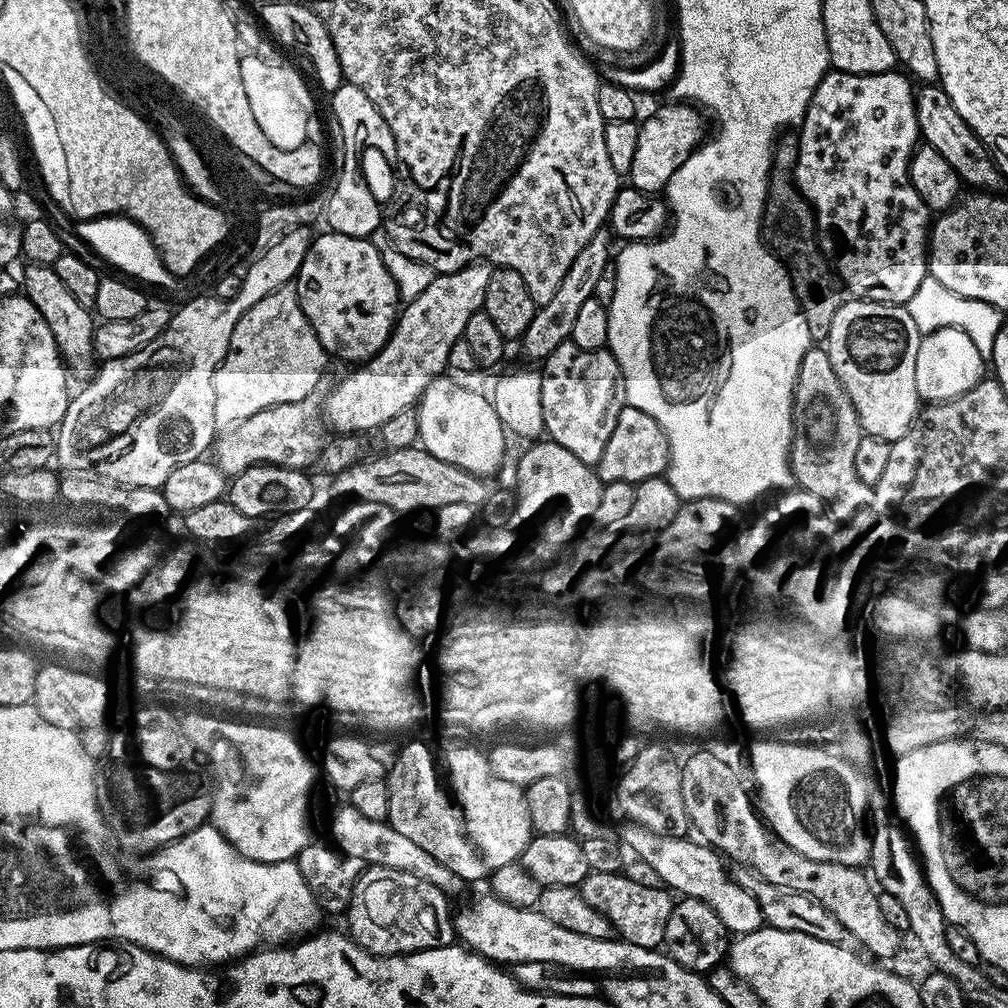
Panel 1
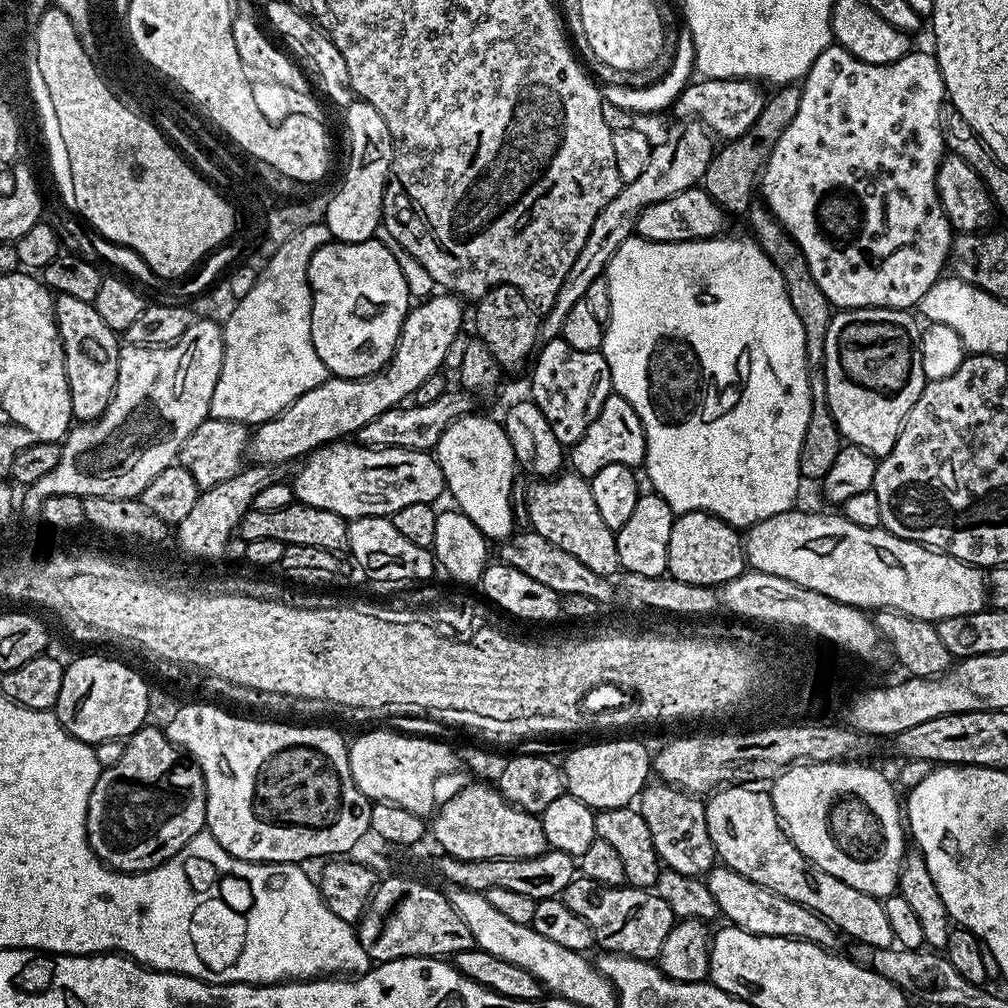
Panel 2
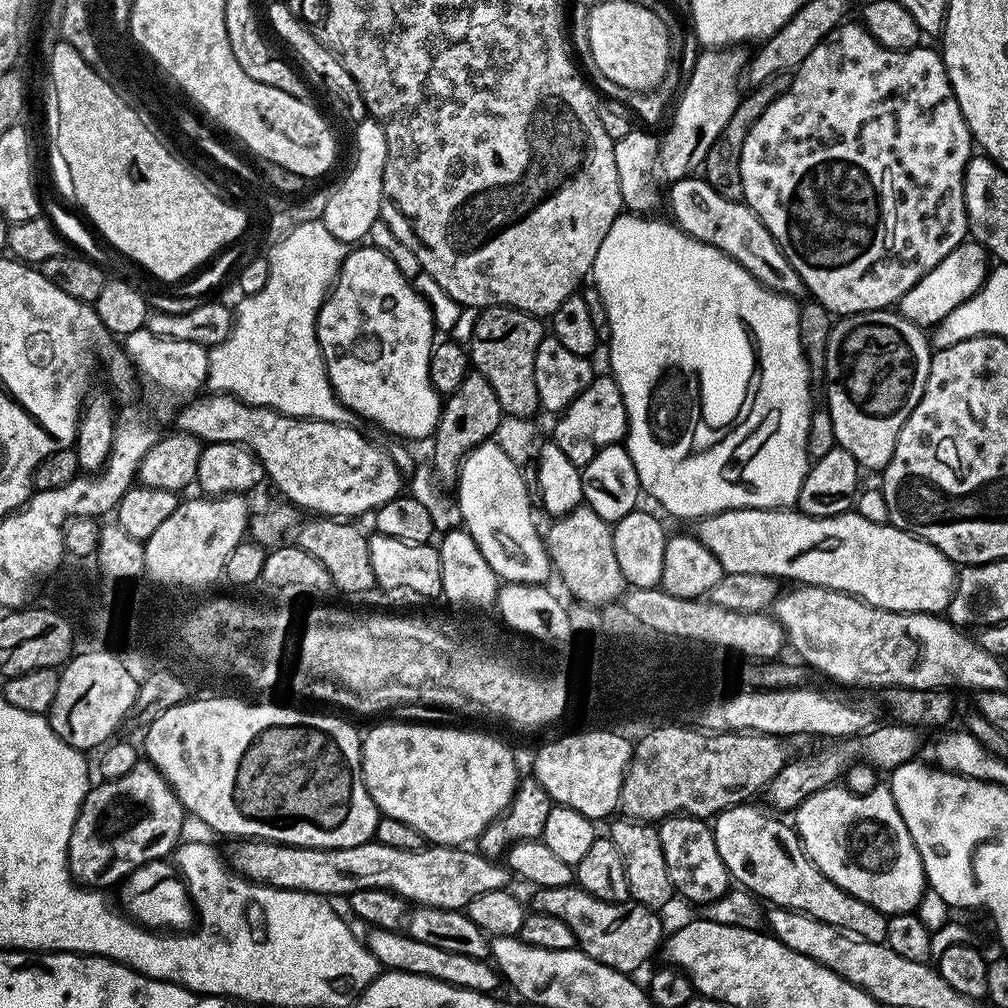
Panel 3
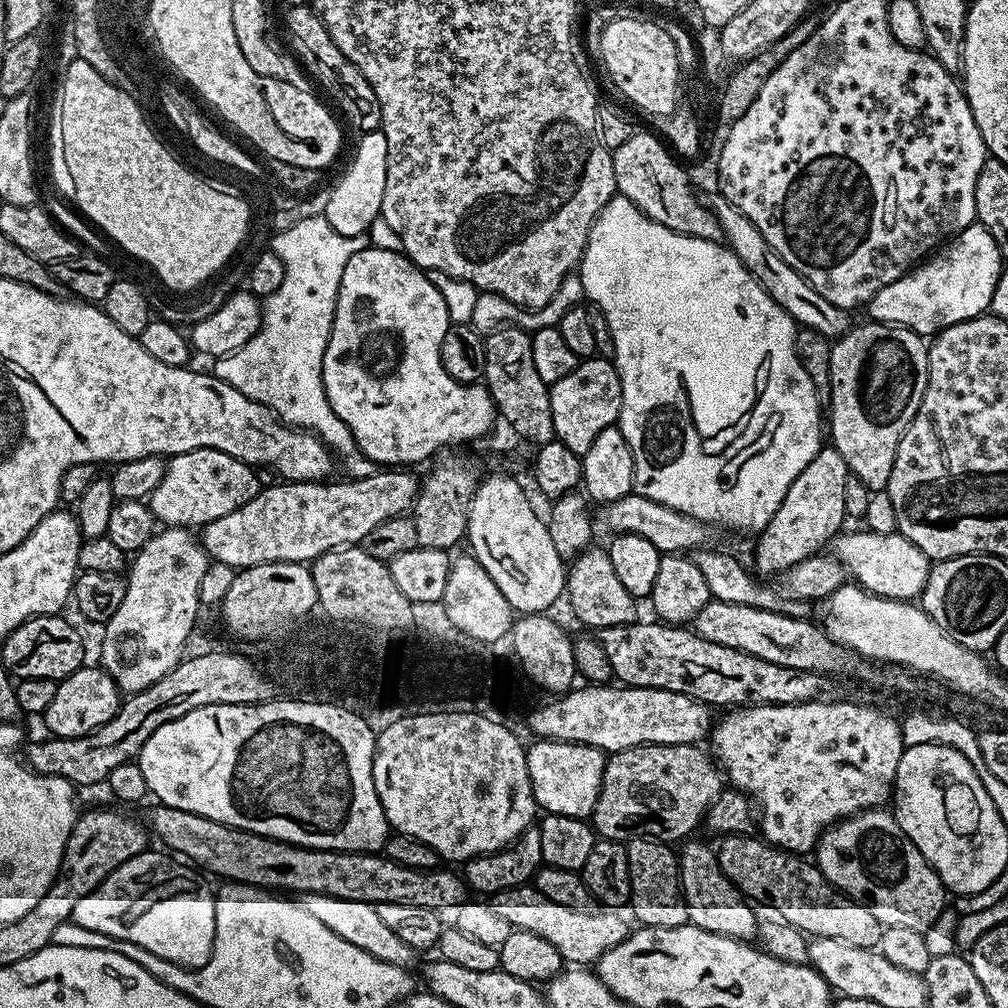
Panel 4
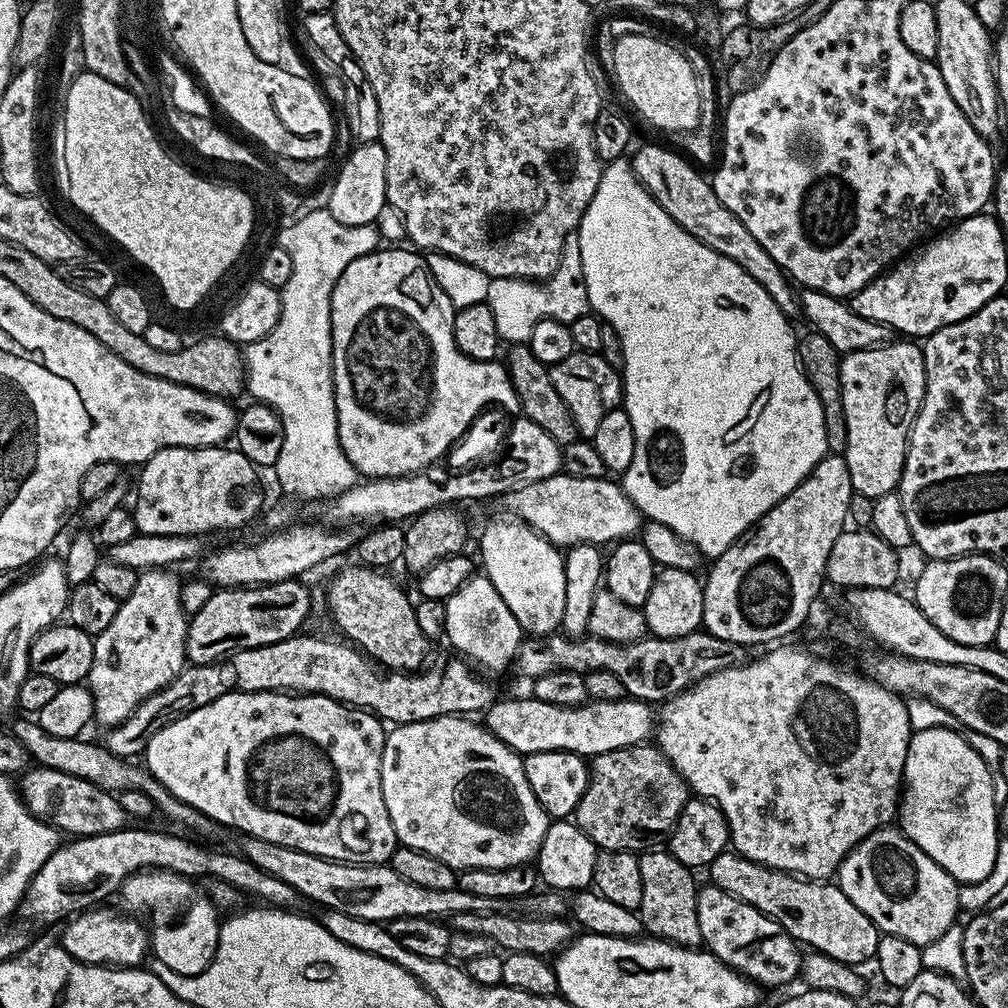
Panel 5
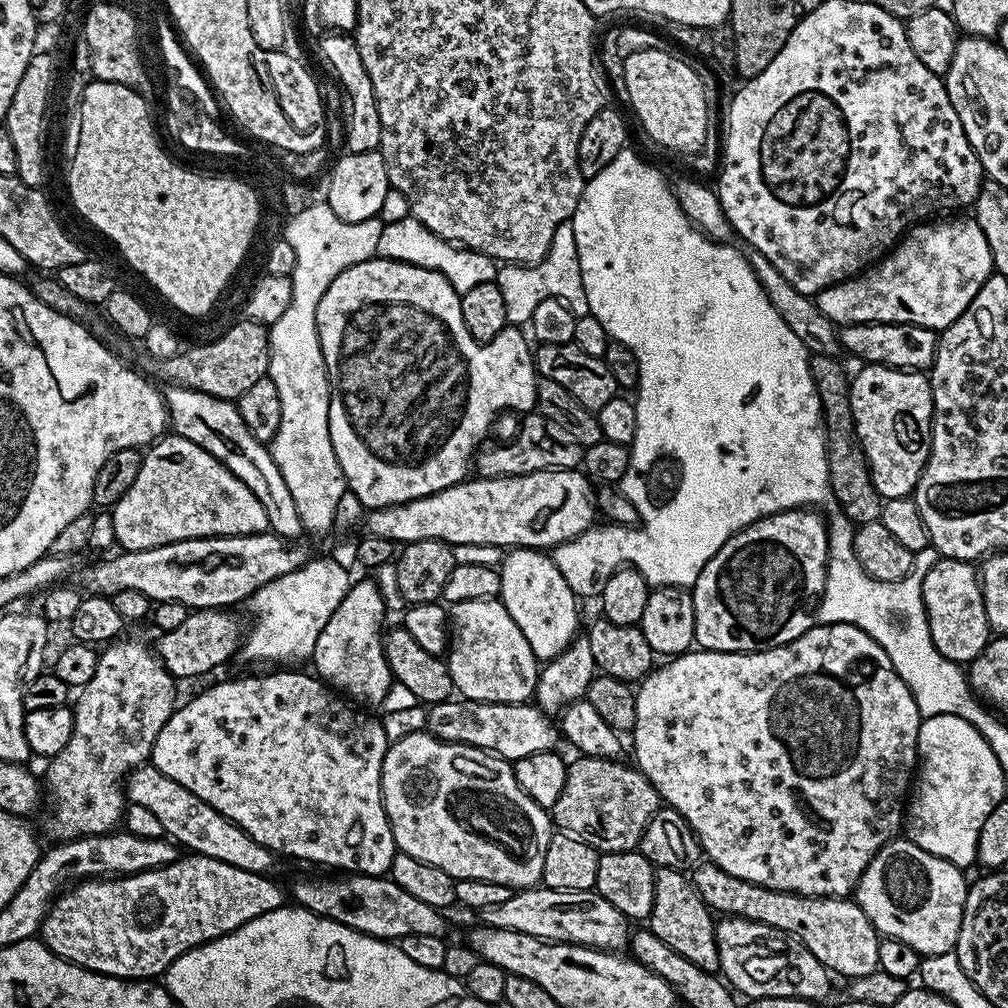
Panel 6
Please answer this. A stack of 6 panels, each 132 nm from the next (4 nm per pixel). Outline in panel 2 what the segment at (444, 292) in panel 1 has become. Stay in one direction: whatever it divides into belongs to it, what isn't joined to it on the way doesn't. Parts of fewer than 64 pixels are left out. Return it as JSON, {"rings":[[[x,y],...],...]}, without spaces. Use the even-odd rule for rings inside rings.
{"rings":[[[432,294],[409,307],[408,316],[400,327],[396,349],[384,371],[363,376],[361,380],[329,378],[314,390],[306,390],[306,394],[299,396],[273,420],[255,425],[246,449],[247,455],[257,464],[299,461],[325,444],[351,437],[359,428],[366,426],[366,422],[378,418],[378,414],[403,405],[412,398],[426,378],[444,368],[446,350],[462,332],[464,308],[460,304],[463,303],[452,294],[438,295]]]}

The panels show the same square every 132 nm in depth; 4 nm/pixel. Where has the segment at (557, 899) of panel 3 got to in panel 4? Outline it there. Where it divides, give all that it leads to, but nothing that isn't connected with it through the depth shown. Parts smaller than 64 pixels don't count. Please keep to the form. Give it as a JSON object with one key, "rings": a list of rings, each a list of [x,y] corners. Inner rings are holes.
{"rings":[[[532,884],[514,886],[510,890],[502,890],[491,897],[490,903],[505,922],[518,930],[530,930],[530,934],[539,934],[546,938],[562,954],[565,965],[592,966],[606,954],[606,950],[614,950],[628,937],[630,925],[624,921],[624,912],[601,907],[600,912],[592,912],[585,908],[571,908],[562,906],[558,902],[550,902]]]}

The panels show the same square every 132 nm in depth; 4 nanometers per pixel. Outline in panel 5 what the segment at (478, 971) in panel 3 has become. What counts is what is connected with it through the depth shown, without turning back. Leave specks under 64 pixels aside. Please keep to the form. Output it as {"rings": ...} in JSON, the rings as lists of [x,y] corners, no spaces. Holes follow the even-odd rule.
{"rings":[[[129,826],[110,834],[82,836],[69,839],[69,844],[61,843],[56,852],[46,858],[42,870],[34,874],[24,891],[19,915],[36,924],[56,924],[67,916],[75,917],[93,906],[103,905],[111,892],[112,895],[117,893],[131,875],[145,869],[160,869],[189,878],[213,876],[213,881],[230,884],[244,894],[249,892],[260,899],[257,901],[273,908],[300,910],[305,907],[304,897],[294,890],[294,886],[282,882],[282,878],[274,878],[274,874],[266,874],[266,870],[258,870],[258,866],[235,851],[219,852],[216,846],[202,848],[168,832],[154,832],[144,827]]]}

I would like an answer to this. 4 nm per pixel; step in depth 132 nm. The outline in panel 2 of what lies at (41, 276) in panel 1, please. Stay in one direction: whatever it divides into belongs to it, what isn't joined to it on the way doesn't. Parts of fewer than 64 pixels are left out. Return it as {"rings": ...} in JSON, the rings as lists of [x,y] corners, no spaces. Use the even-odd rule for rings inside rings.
{"rings":[[[57,295],[54,303],[73,417],[80,422],[97,420],[116,397],[121,337],[113,328],[106,326],[106,322],[102,322],[95,303],[62,295]]]}

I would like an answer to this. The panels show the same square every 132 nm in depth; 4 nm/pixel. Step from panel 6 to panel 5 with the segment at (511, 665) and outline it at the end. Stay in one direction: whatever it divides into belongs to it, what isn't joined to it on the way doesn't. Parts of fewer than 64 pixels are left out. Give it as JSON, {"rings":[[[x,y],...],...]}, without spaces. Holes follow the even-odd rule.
{"rings":[[[473,575],[445,601],[444,609],[444,636],[459,651],[459,655],[492,672],[502,671],[511,660],[513,663],[524,639],[524,631],[487,576]]]}

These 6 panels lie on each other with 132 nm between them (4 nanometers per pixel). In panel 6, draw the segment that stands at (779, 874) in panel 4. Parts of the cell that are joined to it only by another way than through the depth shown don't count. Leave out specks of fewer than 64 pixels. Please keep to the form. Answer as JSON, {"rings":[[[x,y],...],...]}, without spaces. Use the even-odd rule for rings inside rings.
{"rings":[[[711,862],[697,864],[691,869],[690,879],[713,913],[728,918],[745,916],[756,922],[763,921],[764,900],[773,900],[768,908],[767,919],[789,937],[798,938],[810,950],[810,954],[814,954],[814,958],[818,958],[818,962],[822,962],[829,973],[837,977],[868,976],[878,969],[881,937],[855,899],[809,898],[791,892],[775,892],[772,888],[763,888],[742,878],[734,878]]]}

